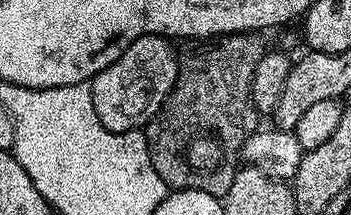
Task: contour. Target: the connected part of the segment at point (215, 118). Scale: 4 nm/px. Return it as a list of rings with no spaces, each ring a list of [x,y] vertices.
[[[257,32],[225,33],[223,37],[191,40],[180,49],[176,83],[161,111],[144,127],[152,167],[156,167],[156,175],[160,175],[171,190],[208,191],[208,195],[222,199],[228,187],[232,187],[244,143],[260,125],[260,114],[250,98],[250,88],[256,63],[260,63],[268,45],[258,37],[261,36]]]

